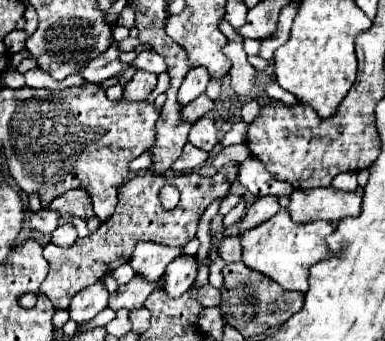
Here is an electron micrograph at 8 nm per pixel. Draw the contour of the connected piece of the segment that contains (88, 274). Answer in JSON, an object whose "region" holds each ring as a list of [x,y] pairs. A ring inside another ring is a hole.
{"region":[[[224,165],[214,177],[200,177],[196,171],[182,175],[154,175],[154,171],[144,171],[144,175],[130,177],[118,189],[118,205],[114,215],[102,223],[94,233],[84,239],[78,239],[74,247],[58,247],[54,243],[44,245],[44,257],[50,263],[50,273],[44,279],[42,293],[52,301],[54,309],[68,309],[70,299],[80,293],[84,287],[94,285],[104,275],[114,271],[118,265],[126,263],[134,251],[136,241],[150,239],[164,245],[184,247],[186,241],[196,237],[198,221],[204,209],[218,197],[224,197],[236,179],[238,171],[234,165]],[[164,185],[174,185],[180,189],[180,203],[176,209],[166,211],[160,203],[160,189]]]}

